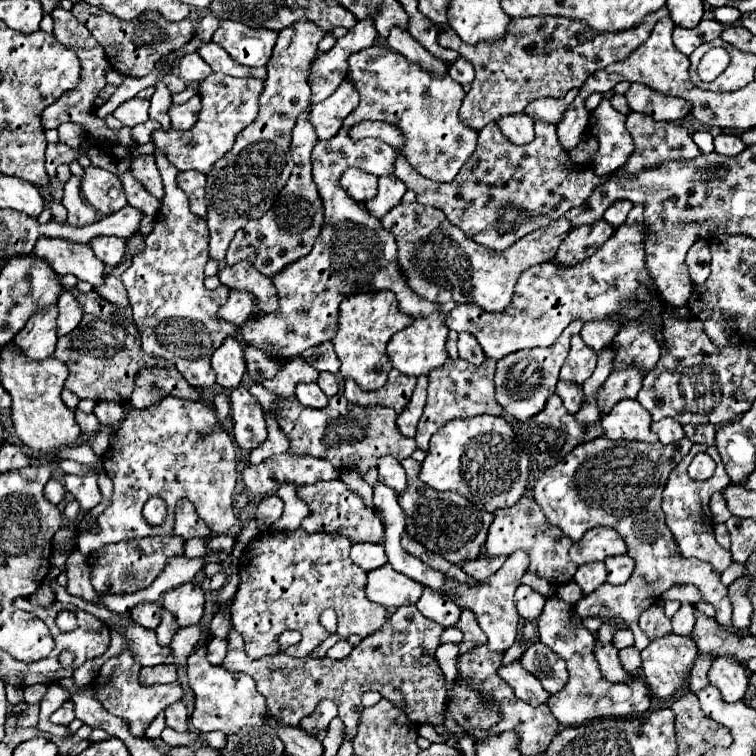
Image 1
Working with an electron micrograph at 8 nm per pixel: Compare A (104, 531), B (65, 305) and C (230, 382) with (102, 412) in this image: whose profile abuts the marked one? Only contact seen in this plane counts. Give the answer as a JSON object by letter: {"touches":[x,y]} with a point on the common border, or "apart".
{"A":{"touches":[122,420]},"B":"apart","C":"apart"}

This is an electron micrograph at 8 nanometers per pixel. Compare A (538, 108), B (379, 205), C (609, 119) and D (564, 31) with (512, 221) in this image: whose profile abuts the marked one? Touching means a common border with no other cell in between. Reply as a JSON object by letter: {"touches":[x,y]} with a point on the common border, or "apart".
{"A":{"touches":[544,122]},"B":{"touches":[400,180]},"C":{"touches":[595,172]},"D":{"touches":[485,125]}}

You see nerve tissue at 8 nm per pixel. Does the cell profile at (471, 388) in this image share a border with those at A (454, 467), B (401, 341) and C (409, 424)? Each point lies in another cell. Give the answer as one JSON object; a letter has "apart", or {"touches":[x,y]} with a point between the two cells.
{"A":{"touches":[460,417]},"B":{"touches":[439,366]},"C":{"touches":[424,405]}}

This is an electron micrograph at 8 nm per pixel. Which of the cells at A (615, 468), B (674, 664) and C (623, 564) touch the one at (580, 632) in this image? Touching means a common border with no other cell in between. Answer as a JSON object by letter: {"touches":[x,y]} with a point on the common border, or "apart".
{"A":{"touches":[577,612]},"B":{"touches":[647,686]},"C":"apart"}

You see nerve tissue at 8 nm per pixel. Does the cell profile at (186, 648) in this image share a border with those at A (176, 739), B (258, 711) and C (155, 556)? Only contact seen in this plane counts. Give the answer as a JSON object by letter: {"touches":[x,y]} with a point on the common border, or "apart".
{"A":"apart","B":{"touches":[192,653]},"C":"apart"}

